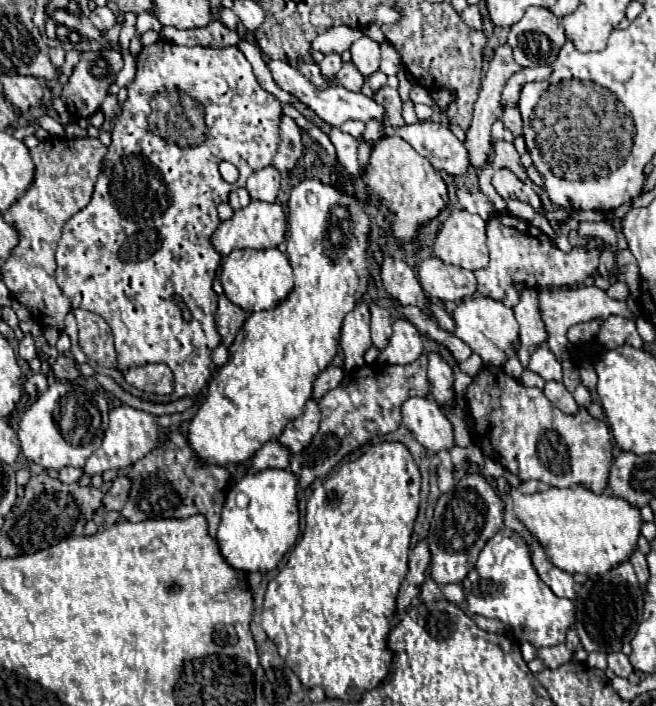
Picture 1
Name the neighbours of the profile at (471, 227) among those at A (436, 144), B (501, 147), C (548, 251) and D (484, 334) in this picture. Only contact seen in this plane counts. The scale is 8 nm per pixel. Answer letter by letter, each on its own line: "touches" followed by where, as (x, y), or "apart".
A: apart
B: apart
C: touches (487, 247)
D: apart

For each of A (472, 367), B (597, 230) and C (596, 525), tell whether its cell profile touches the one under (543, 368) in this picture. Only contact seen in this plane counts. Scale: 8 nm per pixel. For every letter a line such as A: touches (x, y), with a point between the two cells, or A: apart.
A: apart
B: apart
C: apart

